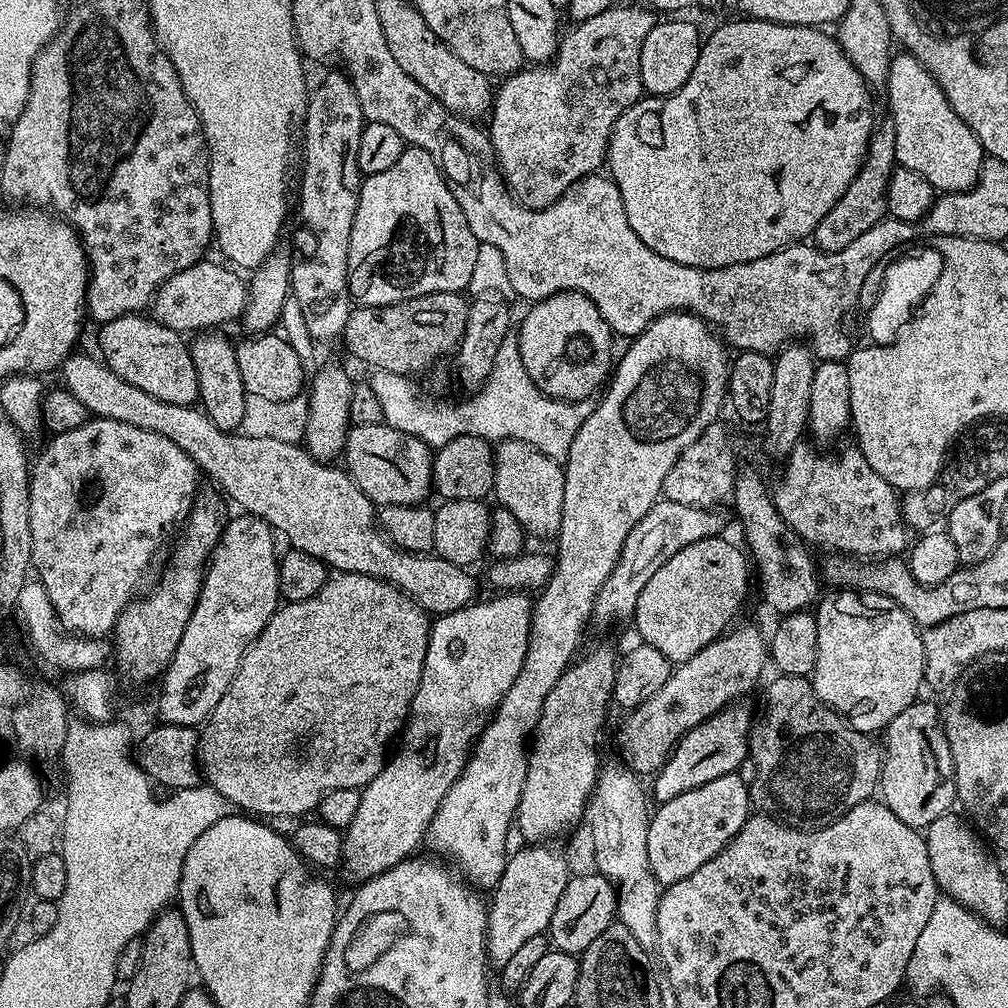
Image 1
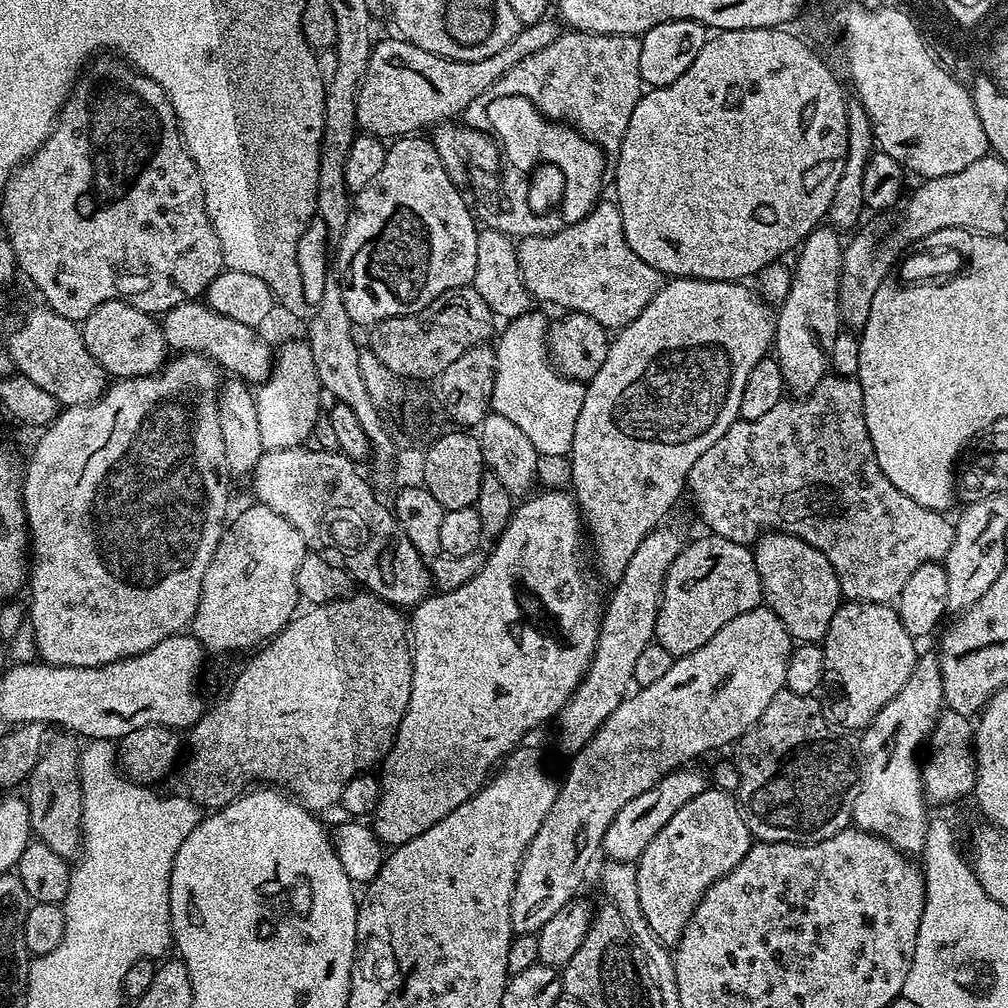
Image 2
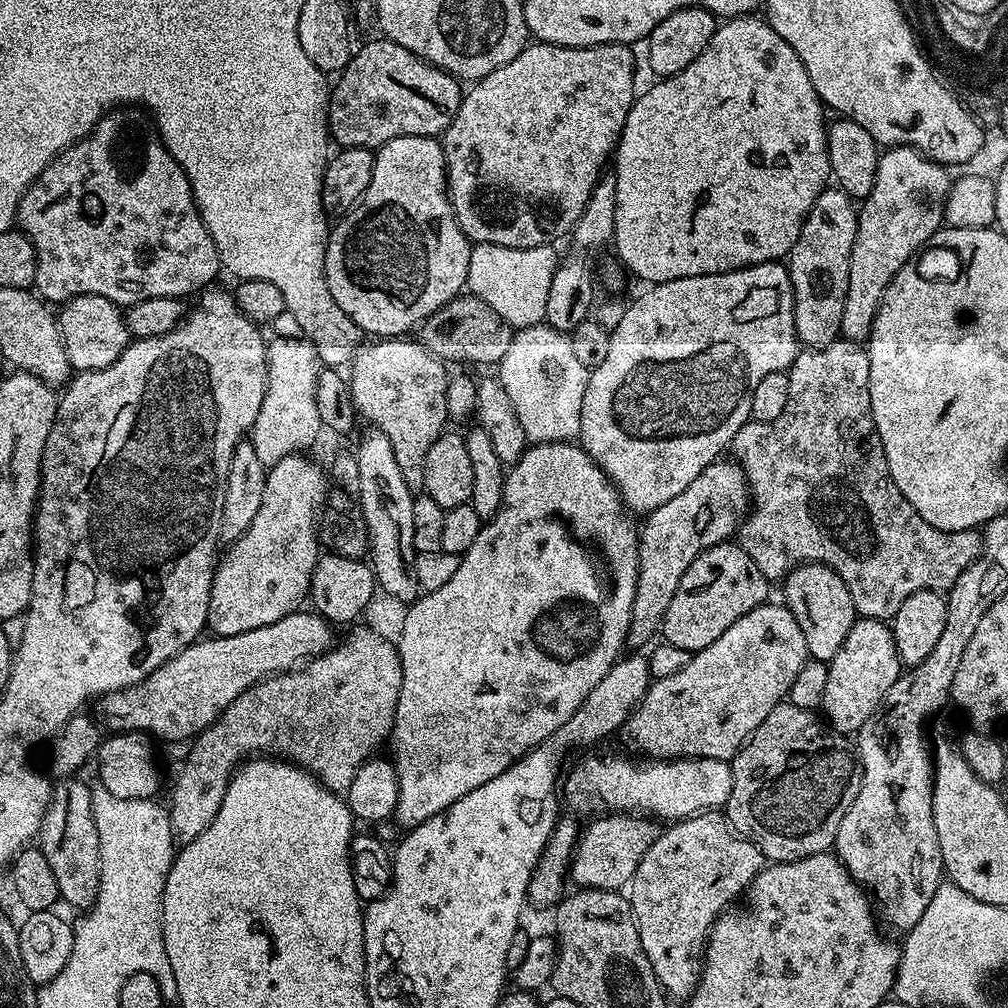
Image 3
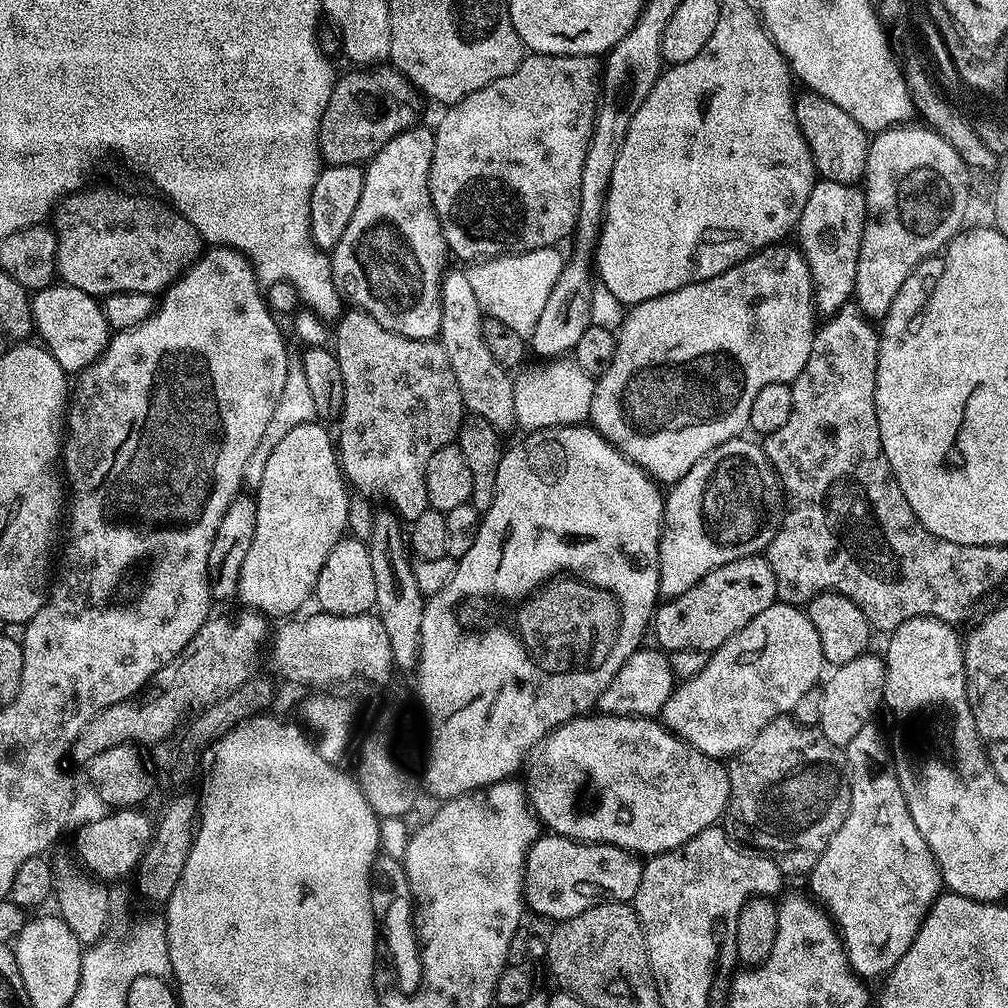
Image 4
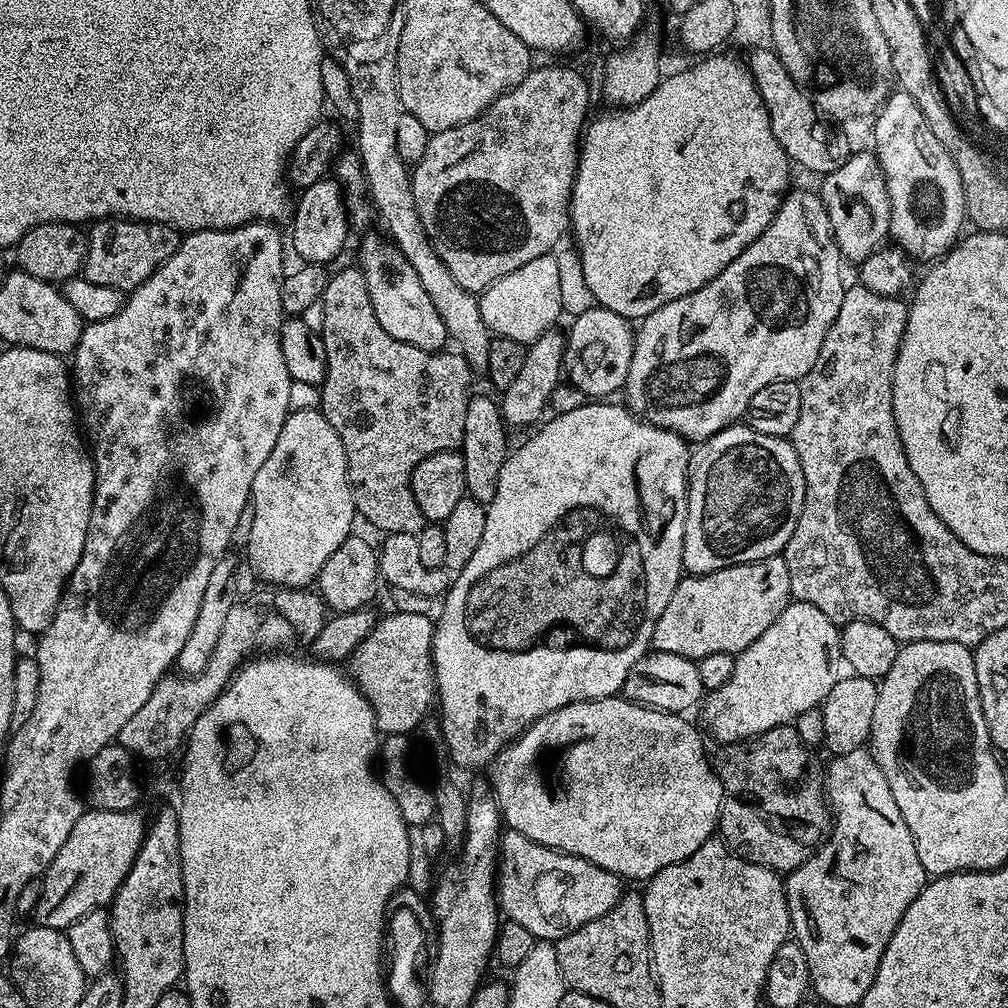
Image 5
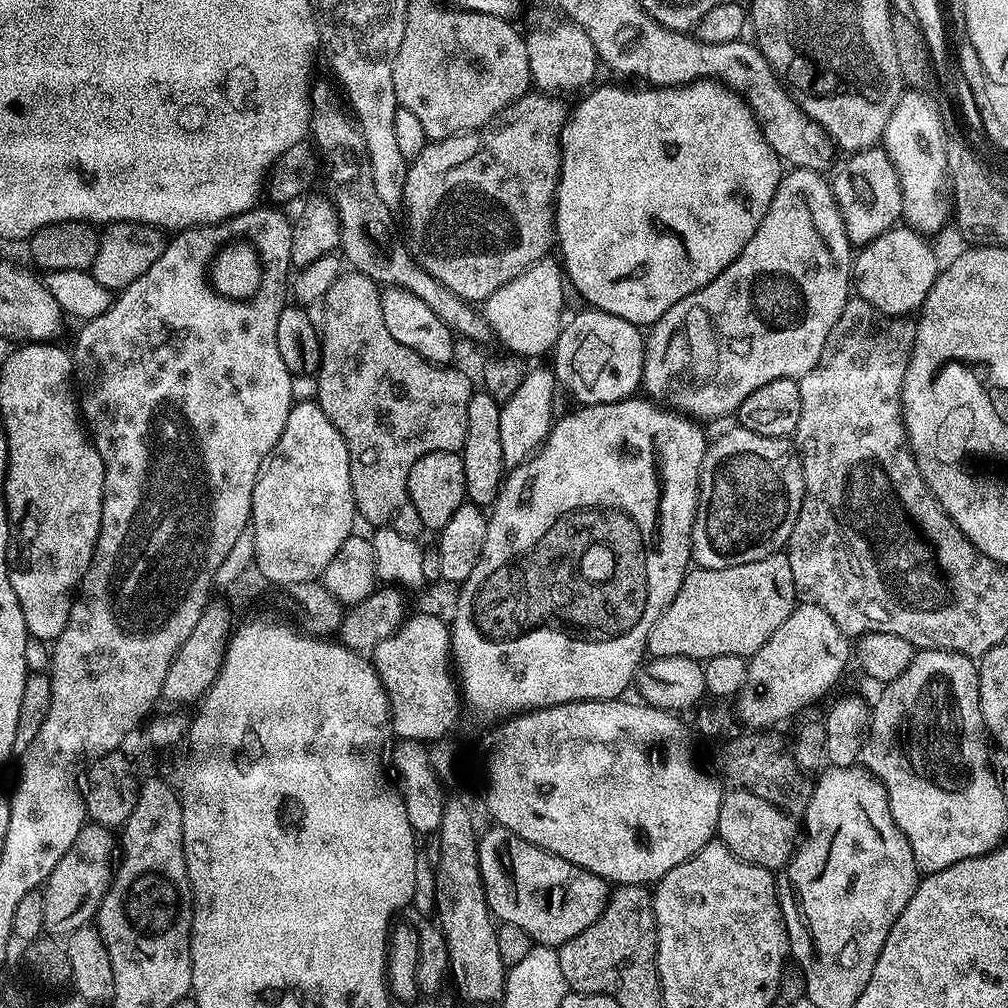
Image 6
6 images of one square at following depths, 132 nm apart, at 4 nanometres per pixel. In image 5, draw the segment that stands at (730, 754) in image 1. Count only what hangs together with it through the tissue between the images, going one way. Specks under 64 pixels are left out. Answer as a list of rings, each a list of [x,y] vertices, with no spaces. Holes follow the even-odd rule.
[[[511,830],[501,835],[498,845],[499,907],[505,917],[515,917],[516,892],[522,899],[536,904],[541,918],[552,927],[539,929],[539,939],[555,942],[563,933],[581,928],[586,922],[594,922],[594,918],[602,918],[602,914],[620,901],[620,884],[621,877],[580,856],[547,848]]]

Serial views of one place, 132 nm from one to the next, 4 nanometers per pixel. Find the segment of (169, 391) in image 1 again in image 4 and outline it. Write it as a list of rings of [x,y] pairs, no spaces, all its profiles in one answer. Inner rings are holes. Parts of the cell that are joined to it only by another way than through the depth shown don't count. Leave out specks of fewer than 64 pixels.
[[[54,282],[49,288],[39,289],[31,297],[30,303],[35,335],[40,335],[39,343],[47,348],[65,374],[83,372],[104,353],[110,339],[110,329],[97,297],[69,284]]]

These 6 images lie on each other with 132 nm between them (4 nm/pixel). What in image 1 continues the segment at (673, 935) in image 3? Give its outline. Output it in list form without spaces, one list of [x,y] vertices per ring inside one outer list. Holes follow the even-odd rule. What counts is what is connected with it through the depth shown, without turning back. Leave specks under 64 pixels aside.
[[[731,772],[706,782],[706,786],[698,786],[698,790],[686,790],[678,798],[663,801],[660,809],[651,813],[646,834],[648,865],[656,881],[661,886],[682,882],[698,866],[706,866],[710,858],[717,856],[748,820],[748,796],[750,800],[750,788],[737,773]]]

